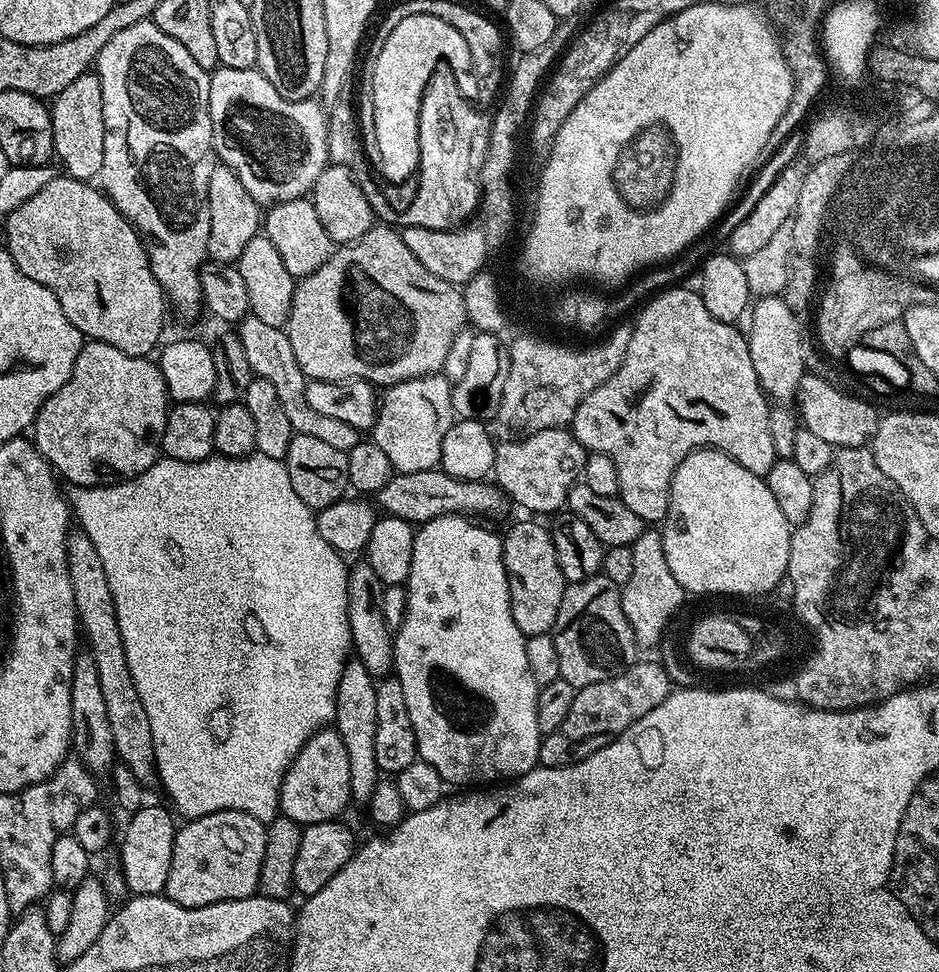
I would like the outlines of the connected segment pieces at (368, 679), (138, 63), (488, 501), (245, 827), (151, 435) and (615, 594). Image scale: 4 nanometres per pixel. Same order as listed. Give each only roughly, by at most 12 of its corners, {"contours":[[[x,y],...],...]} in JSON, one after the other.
{"contours":[[[355,658],[338,678],[334,727],[352,800],[382,778],[374,758],[377,681]],[[151,20],[106,42],[99,187],[169,305],[202,308],[209,69]],[[439,467],[396,472],[375,492],[381,513],[419,526],[439,516],[500,516],[487,479]],[[218,810],[176,829],[164,892],[184,908],[258,892],[265,821]],[[85,343],[34,443],[85,490],[161,459],[151,359]],[[603,574],[568,584],[551,630],[576,690],[637,663],[638,645]]]}

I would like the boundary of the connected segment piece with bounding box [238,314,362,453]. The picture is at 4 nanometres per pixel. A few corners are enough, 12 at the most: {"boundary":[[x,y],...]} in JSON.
{"boundary":[[249,314],[238,335],[253,373],[274,386],[293,433],[346,453],[354,426],[310,410],[284,328]]}

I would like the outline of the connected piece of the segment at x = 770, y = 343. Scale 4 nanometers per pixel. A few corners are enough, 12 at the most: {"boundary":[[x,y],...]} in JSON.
{"boundary":[[783,295],[751,305],[760,389],[792,402],[804,375],[800,320]]}

